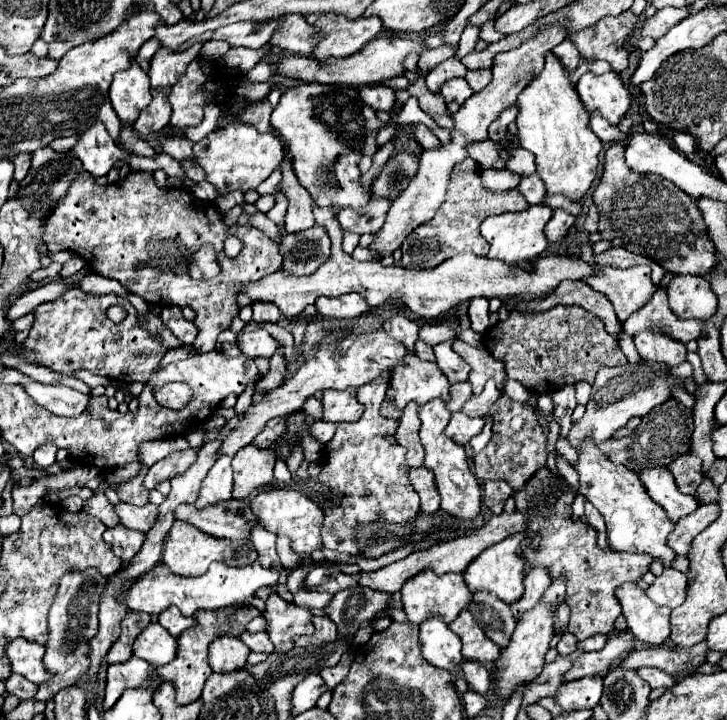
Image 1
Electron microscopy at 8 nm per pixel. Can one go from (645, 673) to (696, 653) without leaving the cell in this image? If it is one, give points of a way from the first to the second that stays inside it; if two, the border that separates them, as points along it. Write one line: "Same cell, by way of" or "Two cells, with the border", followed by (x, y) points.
Two cells, with the border (637, 669), (642, 667), (658, 668), (660, 671), (665, 672), (665, 674), (673, 676), (673, 678), (676, 678), (678, 681)

